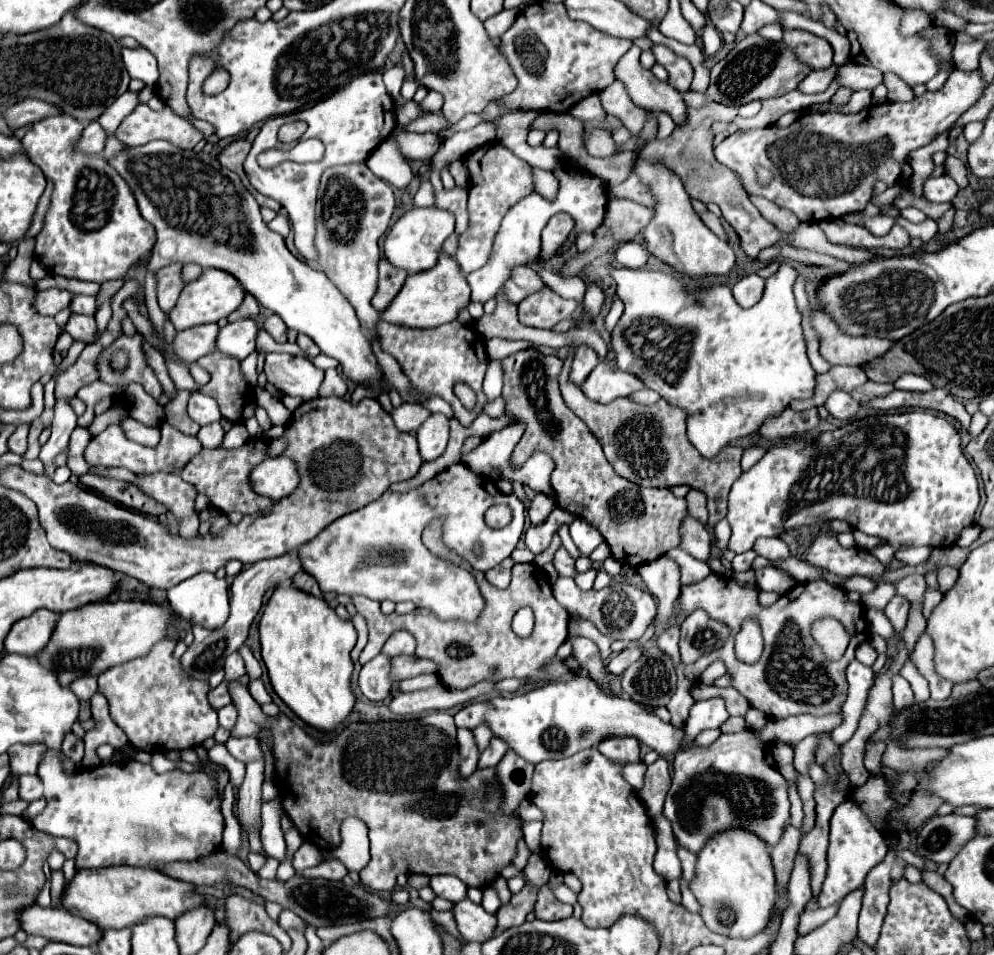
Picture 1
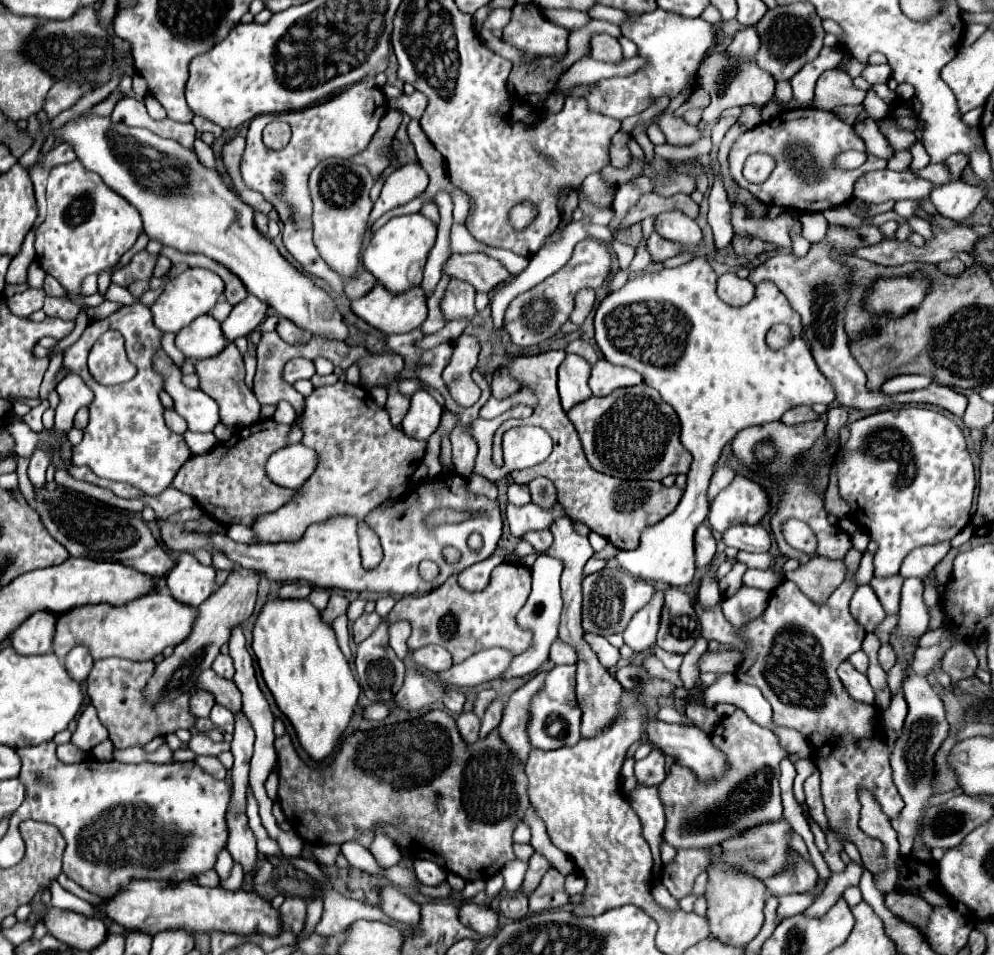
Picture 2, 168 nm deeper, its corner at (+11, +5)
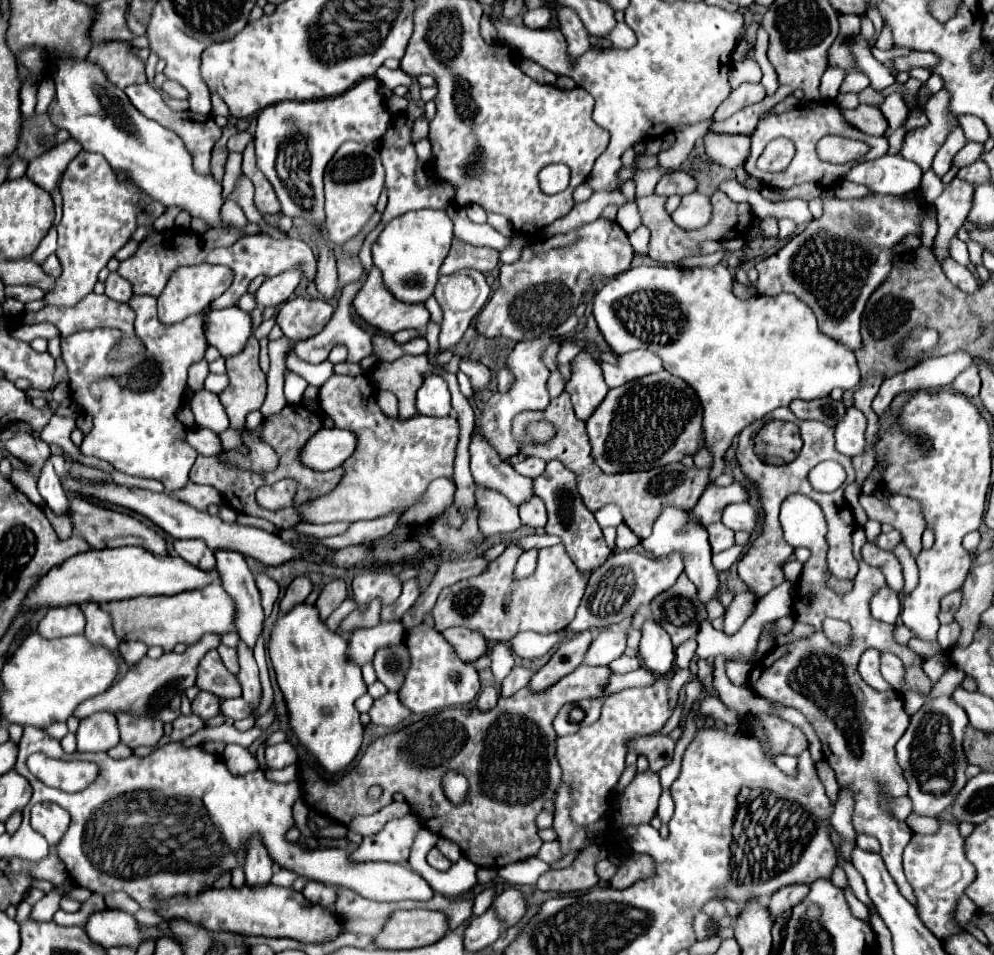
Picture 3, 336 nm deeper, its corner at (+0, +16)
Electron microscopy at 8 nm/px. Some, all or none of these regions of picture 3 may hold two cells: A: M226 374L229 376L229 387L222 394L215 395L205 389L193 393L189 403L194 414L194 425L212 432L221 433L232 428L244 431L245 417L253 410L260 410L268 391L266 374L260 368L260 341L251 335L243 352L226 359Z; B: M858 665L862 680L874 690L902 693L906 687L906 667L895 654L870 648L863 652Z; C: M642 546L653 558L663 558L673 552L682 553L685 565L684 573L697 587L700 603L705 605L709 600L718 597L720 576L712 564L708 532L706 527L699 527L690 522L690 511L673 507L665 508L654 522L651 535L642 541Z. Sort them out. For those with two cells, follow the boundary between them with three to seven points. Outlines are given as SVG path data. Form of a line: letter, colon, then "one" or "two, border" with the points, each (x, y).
A: two, border (218, 395), (224, 411), (230, 426)
B: two, border (882, 652), (879, 671), (892, 689)
C: one

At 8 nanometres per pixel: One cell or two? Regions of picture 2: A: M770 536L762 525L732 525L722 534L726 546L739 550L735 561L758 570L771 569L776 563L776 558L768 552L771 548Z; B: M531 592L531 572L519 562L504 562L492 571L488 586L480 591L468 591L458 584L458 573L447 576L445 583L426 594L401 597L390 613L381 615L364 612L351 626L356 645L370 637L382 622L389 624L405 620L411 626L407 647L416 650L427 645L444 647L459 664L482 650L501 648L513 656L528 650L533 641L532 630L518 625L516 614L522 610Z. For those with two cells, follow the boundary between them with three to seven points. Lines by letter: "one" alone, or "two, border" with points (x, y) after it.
A: two, border (739, 551), (753, 552), (767, 552)
B: one

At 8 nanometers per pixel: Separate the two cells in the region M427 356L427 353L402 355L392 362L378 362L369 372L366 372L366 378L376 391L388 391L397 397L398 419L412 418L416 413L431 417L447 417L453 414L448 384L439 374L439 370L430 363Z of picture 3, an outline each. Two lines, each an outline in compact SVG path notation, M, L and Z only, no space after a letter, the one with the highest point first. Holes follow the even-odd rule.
M427 353L402 355L392 362L378 362L366 372L366 378L376 391L388 391L397 397L398 419L415 416L416 392L419 391L425 374L439 372L427 356Z
M439 372L425 374L416 392L416 413L431 417L452 415L451 393L447 385Z

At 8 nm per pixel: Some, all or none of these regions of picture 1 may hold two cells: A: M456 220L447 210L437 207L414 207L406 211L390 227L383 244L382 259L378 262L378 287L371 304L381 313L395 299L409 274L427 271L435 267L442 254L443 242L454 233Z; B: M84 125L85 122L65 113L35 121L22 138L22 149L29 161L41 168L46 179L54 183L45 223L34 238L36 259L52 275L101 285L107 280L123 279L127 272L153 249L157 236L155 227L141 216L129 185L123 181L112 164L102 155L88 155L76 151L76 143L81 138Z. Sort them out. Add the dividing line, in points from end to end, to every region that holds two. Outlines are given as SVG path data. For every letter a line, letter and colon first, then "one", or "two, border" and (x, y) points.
A: two, border (383, 257), (394, 267), (402, 269), (408, 274)
B: one

